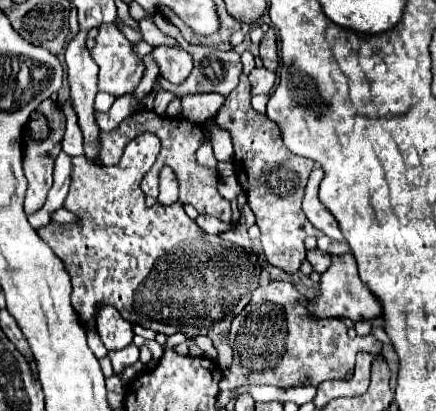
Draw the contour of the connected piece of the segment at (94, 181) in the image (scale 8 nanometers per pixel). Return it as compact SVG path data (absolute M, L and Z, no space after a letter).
M143 133L125 147L125 153L115 167L97 165L87 157L73 157L71 187L63 207L71 211L77 221L65 225L49 223L43 229L37 229L37 235L65 263L73 285L73 307L83 327L95 331L97 309L101 309L103 305L111 305L129 323L153 329L155 333L173 335L181 331L187 337L207 335L219 351L217 363L221 365L221 369L227 369L233 361L233 353L227 345L225 333L233 317L239 315L249 303L251 291L257 289L261 267L257 265L255 253L247 253L245 249L223 241L219 235L209 235L201 231L199 225L187 217L183 205L145 205L139 183L155 163L159 149L159 139L153 133Z

